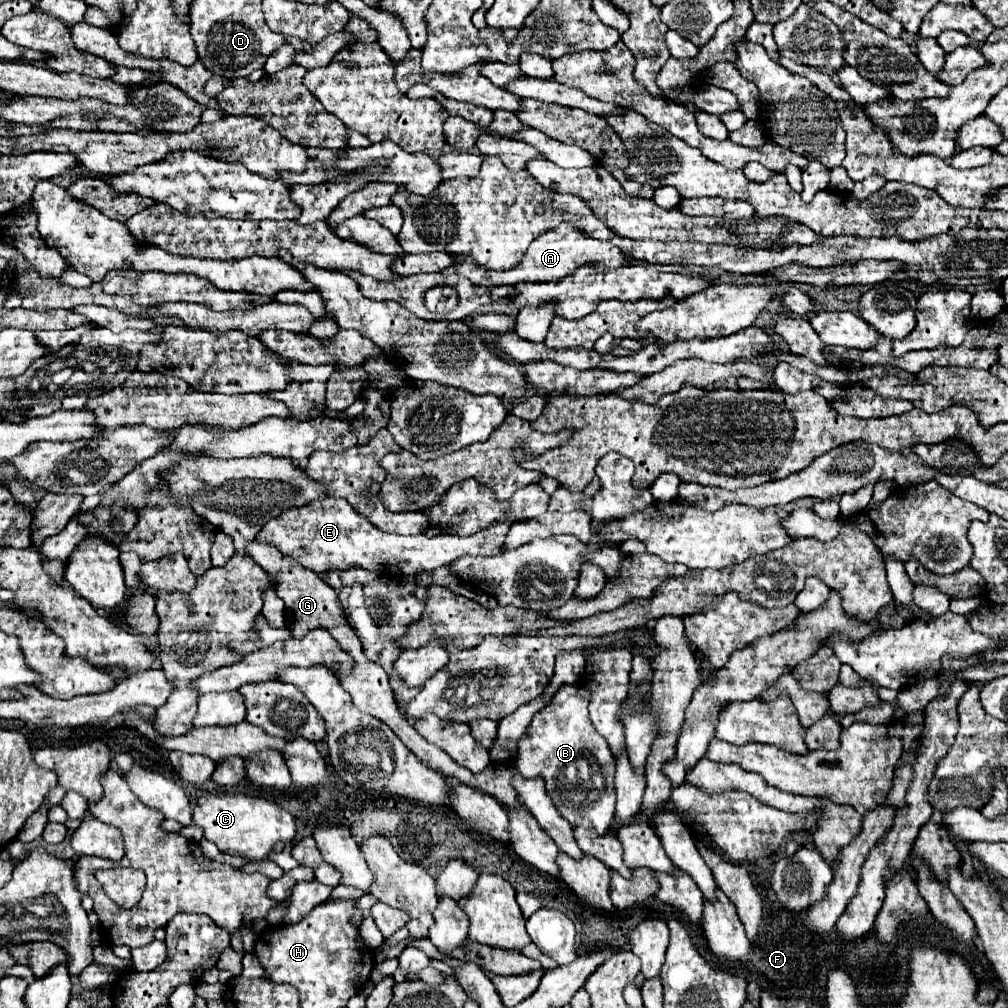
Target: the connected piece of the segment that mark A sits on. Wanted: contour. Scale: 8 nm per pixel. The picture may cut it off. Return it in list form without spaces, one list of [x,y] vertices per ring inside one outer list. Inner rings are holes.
[[[560,224],[558,228],[540,234],[528,246],[528,252],[524,254],[522,262],[516,268],[512,268],[510,272],[486,272],[486,268],[478,268],[476,264],[470,264],[470,260],[466,260],[464,256],[456,256],[454,264],[446,272],[448,274],[460,274],[460,276],[468,278],[472,284],[492,288],[492,286],[518,284],[518,282],[558,282],[558,280],[562,280],[570,274],[574,274],[584,264],[596,264],[596,266],[602,266],[602,268],[616,270],[620,266],[628,266],[630,262],[632,262],[632,258],[626,256],[614,244],[610,244],[610,240],[596,240],[596,238],[584,234],[582,230],[574,228],[572,224]]]

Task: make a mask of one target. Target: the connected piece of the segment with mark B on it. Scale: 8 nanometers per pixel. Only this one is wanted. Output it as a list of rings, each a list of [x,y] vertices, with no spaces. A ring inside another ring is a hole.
[[[562,686],[554,694],[554,704],[546,708],[546,716],[534,714],[532,724],[518,742],[516,768],[524,778],[544,778],[550,800],[572,826],[590,822],[596,834],[610,832],[616,802],[616,760],[588,718],[588,692],[576,692],[576,686]]]

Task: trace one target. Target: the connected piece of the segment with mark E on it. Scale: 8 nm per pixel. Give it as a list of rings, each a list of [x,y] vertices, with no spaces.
[[[324,498],[314,500],[314,504],[308,504],[306,508],[290,508],[282,512],[278,518],[272,518],[258,534],[256,540],[264,544],[272,544],[282,552],[284,556],[300,562],[304,568],[310,568],[314,572],[326,572],[326,570],[350,570],[354,566],[370,570],[370,572],[388,572],[396,570],[398,574],[414,576],[422,570],[434,570],[444,564],[450,564],[450,560],[456,560],[458,556],[470,554],[470,556],[492,556],[502,552],[498,544],[502,544],[502,536],[506,534],[506,528],[510,528],[512,520],[504,520],[502,524],[496,524],[494,528],[486,528],[486,532],[476,532],[474,536],[400,536],[392,532],[382,532],[376,528],[366,516],[358,514],[344,498]]]

